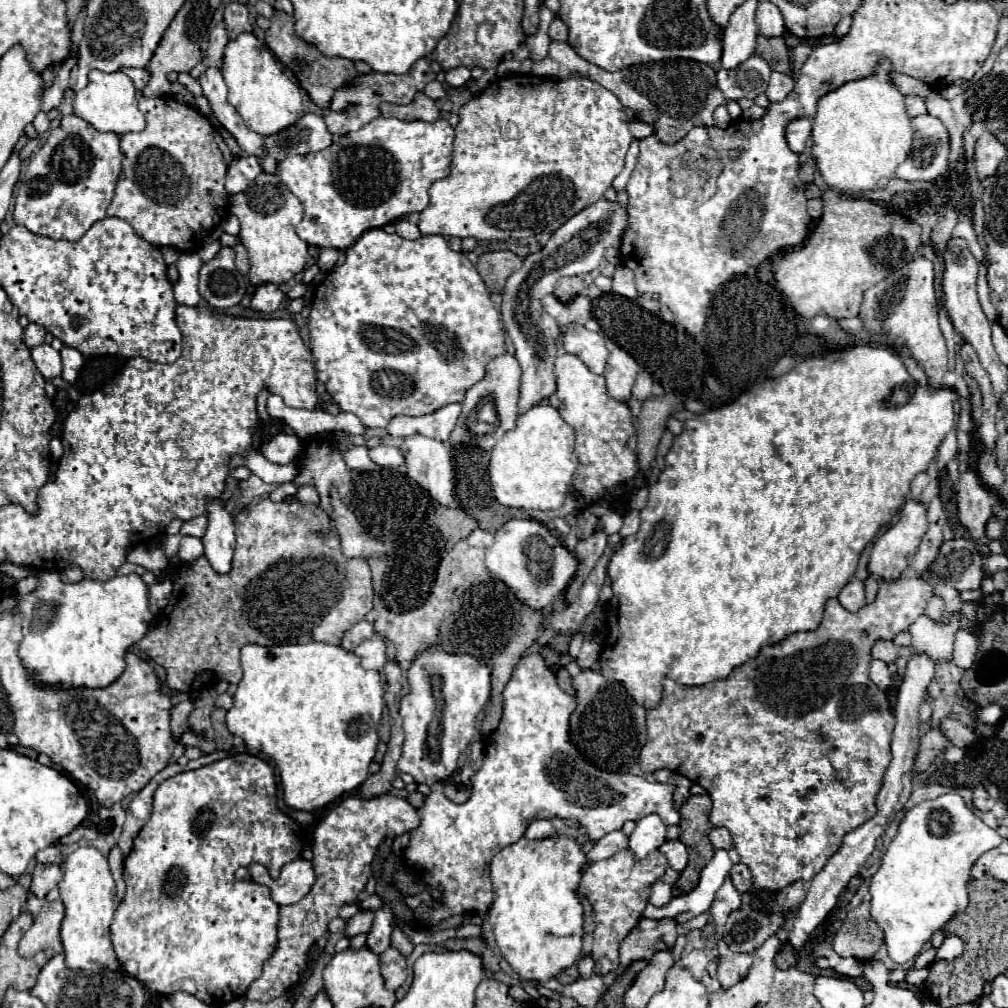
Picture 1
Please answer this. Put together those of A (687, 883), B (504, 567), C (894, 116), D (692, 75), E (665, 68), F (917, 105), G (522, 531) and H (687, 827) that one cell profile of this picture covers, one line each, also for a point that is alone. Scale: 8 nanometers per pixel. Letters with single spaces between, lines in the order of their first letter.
A H
B G
C
D E
F

